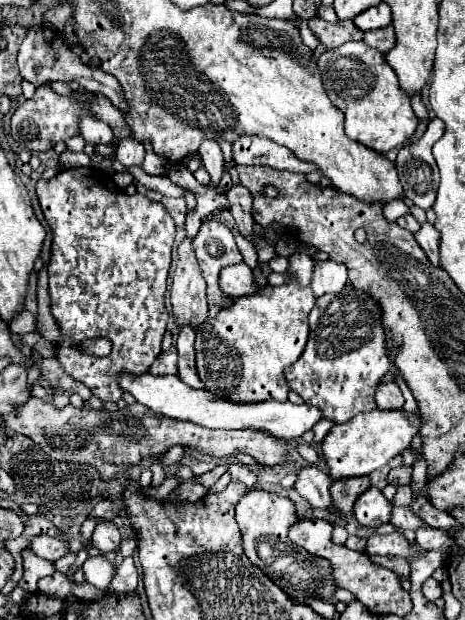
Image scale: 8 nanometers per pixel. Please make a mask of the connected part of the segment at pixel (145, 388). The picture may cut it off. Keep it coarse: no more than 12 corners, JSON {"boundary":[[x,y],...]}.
{"boundary":[[177,375],[123,377],[141,405],[211,429],[299,439],[323,419],[307,403],[235,405]]}

